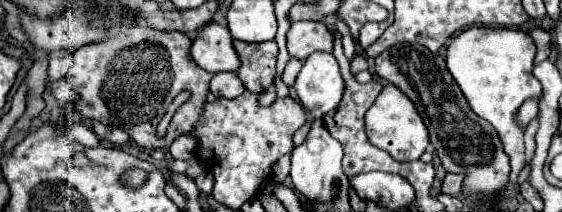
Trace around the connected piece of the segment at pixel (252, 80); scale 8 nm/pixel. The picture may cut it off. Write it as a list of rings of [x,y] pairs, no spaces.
[[[234,41],[234,49],[240,57],[240,69],[236,75],[244,83],[244,87],[252,93],[260,89],[268,89],[276,75],[276,55],[278,47],[274,41],[264,43],[244,43]]]

